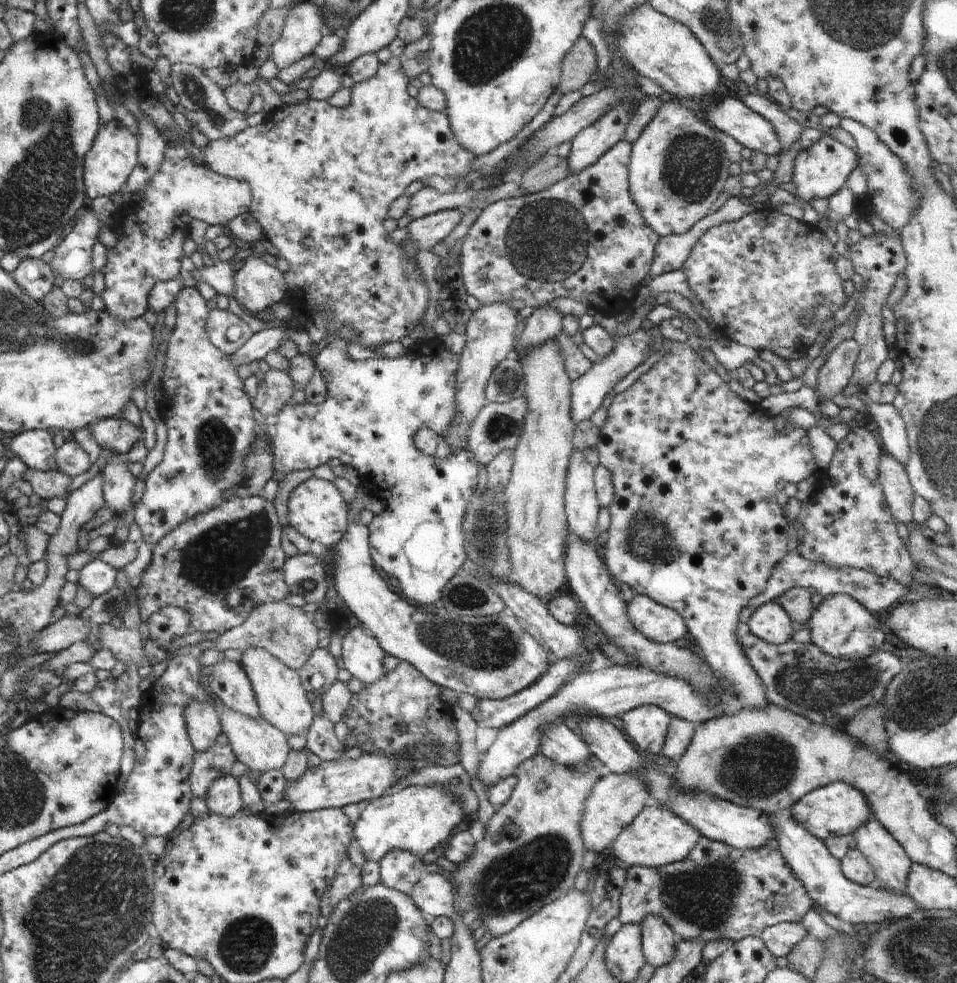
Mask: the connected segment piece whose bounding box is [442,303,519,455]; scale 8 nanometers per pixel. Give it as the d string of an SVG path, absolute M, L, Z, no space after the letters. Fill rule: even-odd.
M504 303L484 305L472 313L465 332L465 349L460 354L456 375L455 413L442 439L453 455L468 449L469 430L480 410L487 405L485 388L494 369L511 356L517 346L516 325L518 311Z

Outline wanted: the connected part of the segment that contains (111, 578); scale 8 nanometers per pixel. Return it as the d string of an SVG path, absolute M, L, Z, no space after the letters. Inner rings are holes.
M91 561L79 570L77 584L95 599L116 586L116 569L103 561Z

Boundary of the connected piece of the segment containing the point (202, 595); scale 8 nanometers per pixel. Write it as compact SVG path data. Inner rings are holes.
M261 495L256 497L232 497L222 501L205 513L197 514L179 524L158 541L152 549L152 560L141 574L137 584L142 600L139 604L141 625L137 628L148 650L150 661L155 665L166 662L167 652L159 647L151 636L146 634L148 613L158 612L162 607L180 606L189 616L190 630L193 632L216 632L224 634L246 622L251 612L264 602L284 601L290 594L283 577L283 564L287 555L282 549L282 532L273 502L266 502ZM229 592L243 592L241 605L232 608L226 601Z

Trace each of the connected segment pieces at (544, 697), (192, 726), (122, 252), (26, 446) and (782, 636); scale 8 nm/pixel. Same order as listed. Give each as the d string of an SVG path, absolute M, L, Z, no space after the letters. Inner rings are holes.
M573 657L572 659L560 659L555 664L550 665L547 668L545 675L542 675L536 682L532 683L528 688L513 694L505 699L480 699L474 710L471 712L471 716L474 722L481 727L490 727L498 729L500 726L506 726L516 722L519 718L522 718L525 714L528 714L533 708L536 708L539 704L547 701L550 697L556 694L556 690L560 688L560 685L564 683L568 674L572 672L579 672L579 666L583 657Z
M189 700L183 715L186 728L196 751L208 751L221 733L218 712L208 701Z
M187 138L166 142L164 160L158 170L144 183L139 190L140 202L129 202L118 208L110 222L110 228L117 238L116 245L107 249L107 259L104 268L105 287L100 293L105 302L105 310L118 321L128 322L139 319L148 309L148 295L152 287L159 282L174 281L180 274L180 261L183 258L182 244L188 238L188 228L192 220L202 220L208 225L227 227L228 222L238 214L249 210L253 196L246 181L236 180L212 170L202 162L201 156L190 153L184 142Z
M46 429L24 431L15 435L7 447L9 456L20 457L30 469L39 471L56 471L54 455L56 446L53 435Z
M774 601L758 605L747 625L754 636L773 645L788 642L797 629L788 613Z

